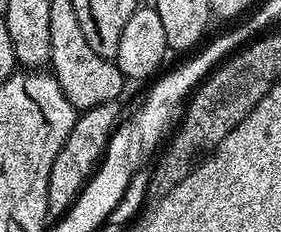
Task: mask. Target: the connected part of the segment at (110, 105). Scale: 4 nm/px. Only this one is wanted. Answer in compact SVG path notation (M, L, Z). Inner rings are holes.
M106 101L106 105L94 105L77 114L74 129L70 129L62 149L58 149L58 157L54 157L54 165L50 165L50 181L46 193L49 216L65 216L95 174L108 143L121 122L120 106L117 101Z

